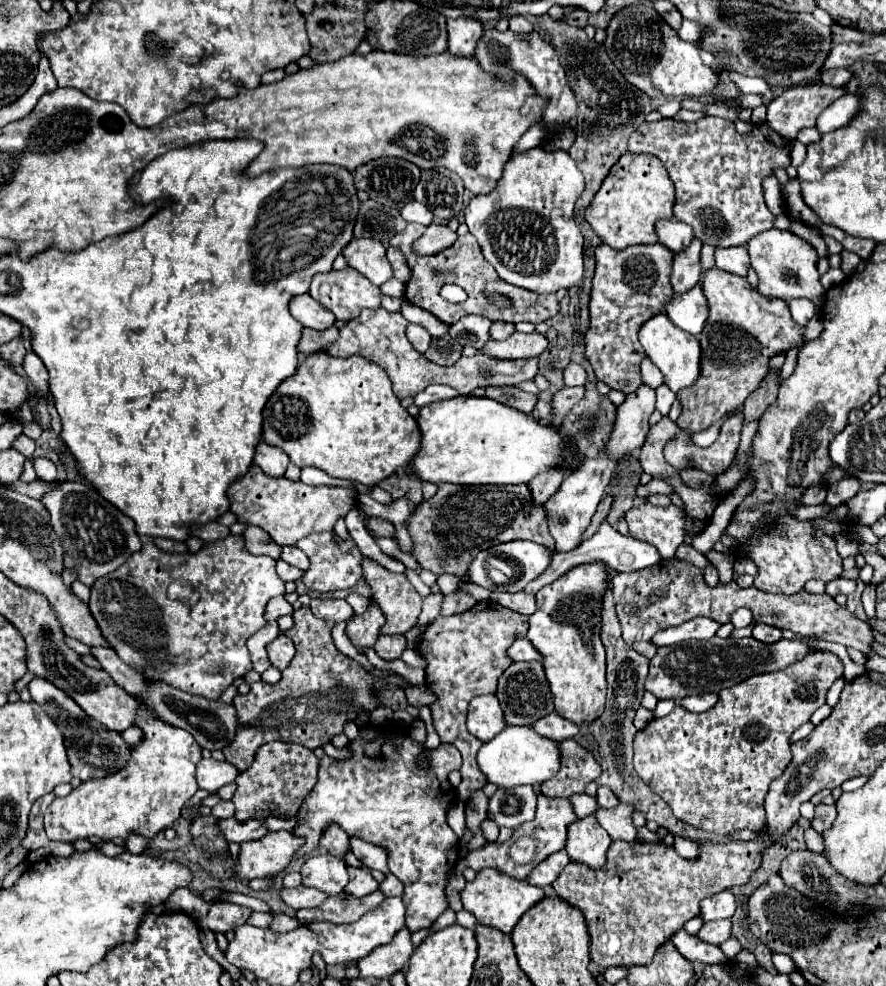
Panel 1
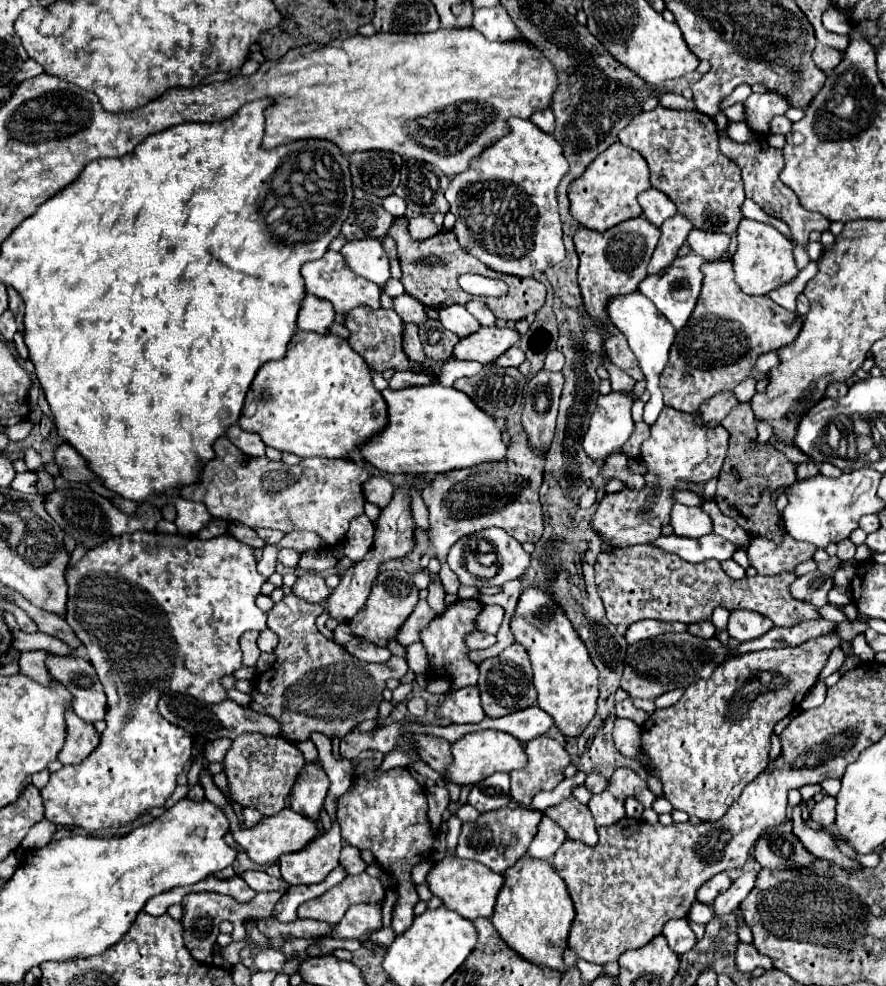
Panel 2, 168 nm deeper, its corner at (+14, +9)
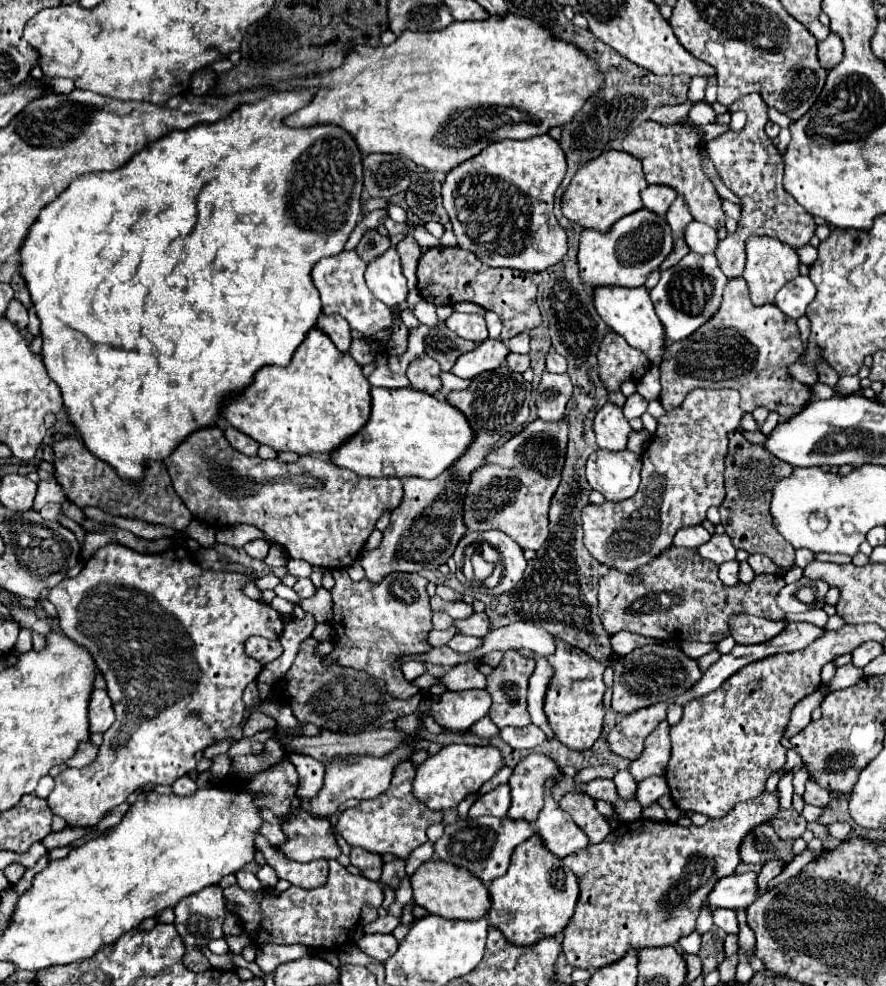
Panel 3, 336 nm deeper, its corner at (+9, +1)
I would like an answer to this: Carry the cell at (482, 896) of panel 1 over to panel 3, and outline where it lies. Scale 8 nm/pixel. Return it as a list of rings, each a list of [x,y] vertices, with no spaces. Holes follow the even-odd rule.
[[[427,861],[411,875],[411,885],[415,903],[433,915],[441,915],[445,919],[477,921],[489,913],[489,889],[477,881],[473,873],[457,865],[449,865],[445,861]]]

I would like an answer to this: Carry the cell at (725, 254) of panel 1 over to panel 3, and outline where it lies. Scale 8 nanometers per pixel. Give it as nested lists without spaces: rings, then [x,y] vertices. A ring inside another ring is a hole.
[[[689,223],[687,229],[685,229],[685,243],[689,245],[689,249],[693,253],[699,253],[699,255],[705,255],[705,253],[715,253],[717,249],[717,243],[719,243],[719,237],[715,233],[715,229],[711,229],[709,225],[703,225],[703,223]]]

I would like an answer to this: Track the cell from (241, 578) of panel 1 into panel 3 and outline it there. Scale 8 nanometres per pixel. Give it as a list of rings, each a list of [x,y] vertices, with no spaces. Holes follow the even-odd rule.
[[[109,541],[93,557],[89,557],[85,561],[85,565],[83,565],[83,569],[81,569],[81,573],[77,577],[63,579],[57,587],[51,589],[49,601],[57,607],[59,629],[65,635],[69,635],[77,645],[81,645],[83,649],[87,649],[91,653],[97,669],[103,673],[103,677],[107,681],[107,693],[109,693],[109,697],[113,701],[113,711],[115,711],[115,717],[117,717],[117,721],[111,725],[111,729],[103,735],[105,737],[103,745],[99,747],[99,755],[91,765],[87,765],[83,769],[67,767],[65,771],[61,771],[55,777],[55,789],[47,797],[47,805],[53,811],[53,815],[63,817],[69,827],[95,827],[111,809],[125,803],[131,793],[143,791],[145,785],[171,785],[179,777],[183,777],[185,773],[195,769],[195,765],[197,765],[195,753],[197,751],[203,751],[211,743],[217,743],[217,741],[227,739],[227,737],[233,737],[237,741],[243,737],[241,735],[241,721],[245,719],[245,703],[241,699],[241,693],[251,681],[257,679],[257,675],[261,671],[261,665],[245,655],[245,641],[254,635],[259,635],[266,639],[277,639],[281,635],[281,631],[283,631],[281,615],[271,605],[249,599],[243,593],[245,583],[247,583],[247,575],[231,573],[231,571],[203,569],[193,559],[191,551],[187,551],[185,547],[171,547],[171,549],[163,551],[163,553],[137,553],[137,551],[125,547],[125,545],[117,543],[117,541]]]

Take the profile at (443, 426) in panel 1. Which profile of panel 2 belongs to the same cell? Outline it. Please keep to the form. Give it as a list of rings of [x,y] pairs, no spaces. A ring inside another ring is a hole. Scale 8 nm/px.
[[[440,383],[406,387],[406,389],[384,389],[382,397],[388,405],[388,425],[360,445],[360,455],[366,463],[372,463],[376,469],[384,473],[404,473],[404,475],[420,475],[420,473],[446,473],[448,469],[462,469],[480,465],[484,461],[500,461],[506,455],[508,435],[504,429],[492,421],[482,409],[478,409],[468,395],[460,393],[454,387],[444,387]]]

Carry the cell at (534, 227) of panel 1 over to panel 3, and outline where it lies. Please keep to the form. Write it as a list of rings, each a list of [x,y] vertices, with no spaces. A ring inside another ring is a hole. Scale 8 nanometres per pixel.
[[[549,135],[531,137],[529,141],[495,141],[477,157],[471,157],[463,165],[455,167],[447,175],[441,193],[443,207],[449,213],[459,247],[475,253],[475,257],[489,267],[509,267],[523,273],[539,273],[563,261],[569,247],[565,229],[557,223],[553,215],[553,199],[557,187],[565,177],[565,171],[565,153],[559,143]]]

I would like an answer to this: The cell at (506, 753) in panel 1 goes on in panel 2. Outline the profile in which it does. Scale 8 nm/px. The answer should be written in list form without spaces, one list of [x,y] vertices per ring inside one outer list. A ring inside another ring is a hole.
[[[478,731],[478,733],[468,733],[456,743],[452,743],[452,763],[448,765],[444,773],[446,783],[456,783],[456,785],[476,785],[478,781],[490,777],[496,771],[514,771],[524,767],[524,747],[516,737],[502,733],[502,731]]]

